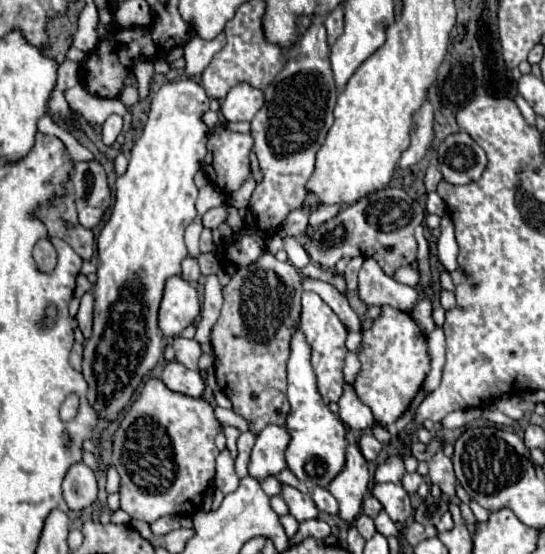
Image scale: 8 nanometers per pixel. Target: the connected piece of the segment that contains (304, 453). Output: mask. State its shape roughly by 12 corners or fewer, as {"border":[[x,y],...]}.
{"border":[[297,327],[287,361],[287,465],[329,487],[345,465],[345,425],[317,389]]}

